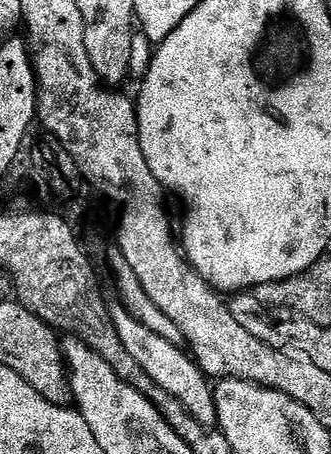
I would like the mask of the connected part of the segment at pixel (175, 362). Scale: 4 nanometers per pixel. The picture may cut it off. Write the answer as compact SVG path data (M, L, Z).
M120 304L114 306L114 310L108 311L109 321L113 323L113 328L123 344L123 348L127 352L131 352L135 364L139 364L139 368L143 368L143 372L147 372L147 376L151 376L153 383L159 388L163 388L163 392L167 392L175 400L179 400L179 404L183 404L183 408L187 408L187 412L191 412L191 416L195 416L195 420L199 420L199 424L210 428L216 427L217 409L213 395L214 383L205 377L196 362L180 345L163 340L161 336L151 332L141 322L136 322L124 306Z

